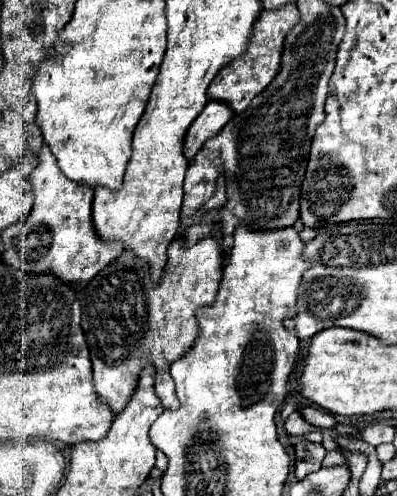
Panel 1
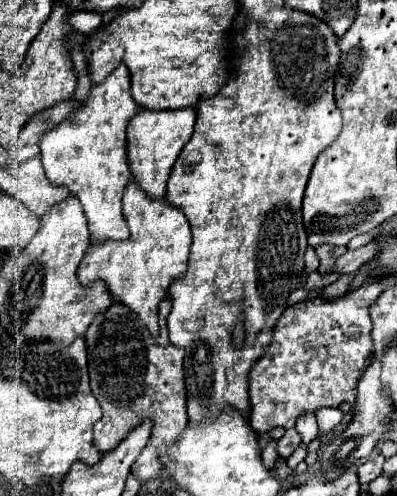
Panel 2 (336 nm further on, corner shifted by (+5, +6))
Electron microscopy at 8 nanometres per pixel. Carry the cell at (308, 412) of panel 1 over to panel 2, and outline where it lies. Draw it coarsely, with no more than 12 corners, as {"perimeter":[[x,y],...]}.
{"perimeter":[[340,408],[316,412],[318,432],[326,434],[342,422]]}

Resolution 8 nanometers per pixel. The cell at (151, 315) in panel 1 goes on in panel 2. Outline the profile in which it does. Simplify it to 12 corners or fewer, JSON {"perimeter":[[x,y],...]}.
{"perimeter":[[114,302],[86,334],[102,406],[98,452],[146,418],[132,474],[160,476],[160,446],[188,426],[184,350]]}

